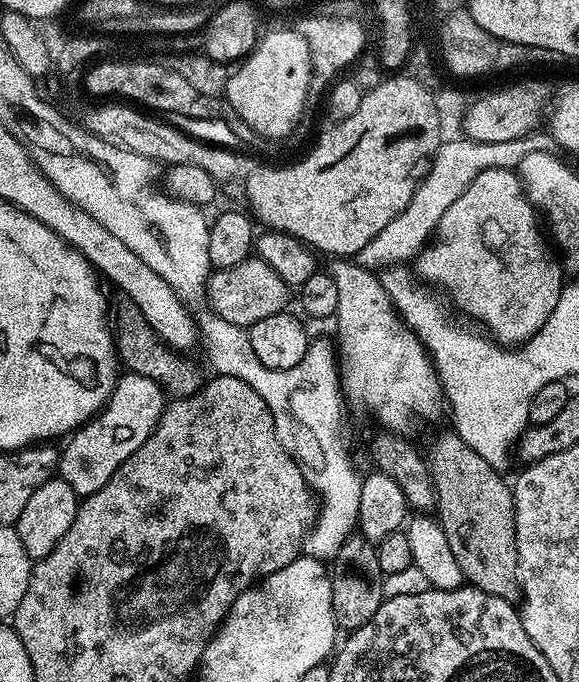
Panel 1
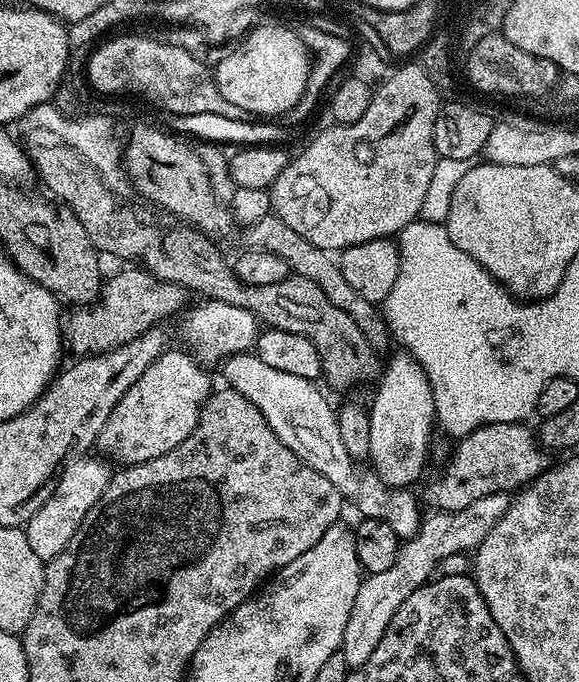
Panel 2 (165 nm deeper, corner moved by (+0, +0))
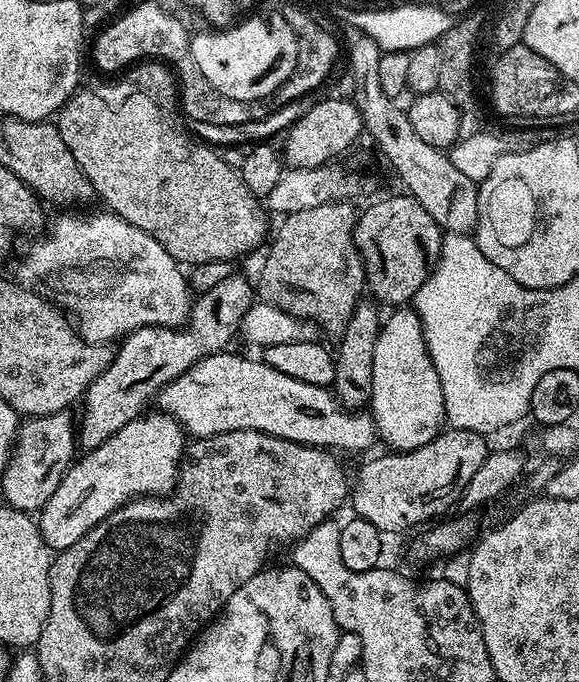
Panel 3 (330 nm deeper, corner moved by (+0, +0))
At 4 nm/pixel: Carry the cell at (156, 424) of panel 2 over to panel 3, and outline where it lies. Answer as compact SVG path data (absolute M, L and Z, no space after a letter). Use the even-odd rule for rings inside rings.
M232 351L215 352L202 358L160 392L159 411L173 416L189 437L258 430L293 440L295 444L310 444L325 450L342 448L346 452L364 452L372 443L377 443L376 423L371 415L364 410L345 408L331 387L298 382L298 378L274 370L263 359L251 360Z

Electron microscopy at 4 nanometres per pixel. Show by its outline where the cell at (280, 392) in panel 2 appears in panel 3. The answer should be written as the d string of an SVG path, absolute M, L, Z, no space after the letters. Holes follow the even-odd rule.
M99 210L93 216L60 216L47 229L48 236L44 236L41 240L36 240L28 248L28 253L20 260L20 265L14 273L15 279L32 291L36 291L45 299L52 301L57 307L64 310L74 321L77 332L80 333L82 339L90 344L106 344L111 345L119 338L128 335L129 332L137 332L140 328L149 328L150 326L158 326L159 328L179 328L188 322L188 316L192 313L194 303L193 293L190 291L189 281L186 279L186 272L183 267L161 246L156 239L150 234L146 234L142 230L138 230L138 226L134 226L130 222L126 222L120 216L107 210Z

